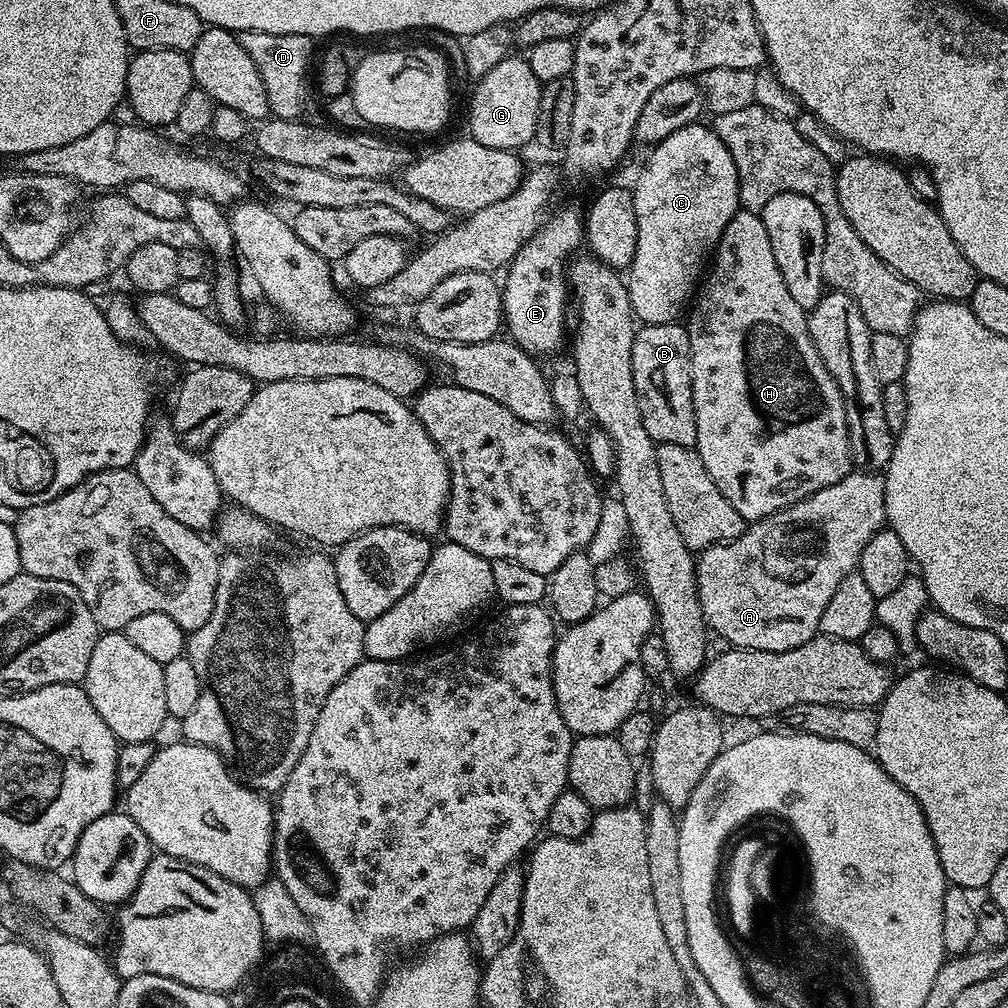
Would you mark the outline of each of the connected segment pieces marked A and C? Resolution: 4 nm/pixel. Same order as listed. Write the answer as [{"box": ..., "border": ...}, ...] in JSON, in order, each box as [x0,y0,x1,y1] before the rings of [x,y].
[{"box":[696,470,886,652],"border":[[[853,470],[838,482],[834,482],[834,486],[826,486],[822,490],[810,494],[804,500],[792,504],[796,508],[792,514],[792,520],[822,526],[824,538],[826,538],[826,544],[822,546],[822,550],[804,562],[806,568],[800,568],[806,574],[800,574],[802,582],[796,584],[796,590],[794,590],[794,586],[780,582],[780,580],[784,580],[784,576],[788,576],[784,566],[786,566],[786,562],[790,562],[790,558],[780,556],[784,552],[780,552],[780,548],[774,546],[776,542],[772,538],[772,532],[770,532],[770,546],[768,546],[770,552],[766,552],[766,554],[770,554],[770,562],[766,562],[766,566],[770,566],[770,568],[774,566],[772,572],[778,574],[778,578],[776,576],[764,578],[764,574],[766,574],[764,560],[762,560],[764,548],[758,544],[754,534],[750,534],[750,530],[754,530],[754,522],[749,523],[745,527],[744,533],[738,538],[726,540],[722,544],[711,544],[699,553],[696,560],[696,593],[700,596],[705,621],[715,635],[717,632],[722,639],[729,640],[727,643],[733,648],[781,652],[810,642],[812,637],[820,632],[820,619],[822,610],[826,610],[826,602],[830,602],[830,598],[834,598],[834,590],[838,590],[842,578],[846,578],[846,574],[857,571],[862,550],[866,550],[870,538],[874,538],[874,534],[881,531],[886,524],[883,475],[872,470],[863,471]]]},{"box":[626,122,741,324],"border":[[[693,122],[674,130],[649,151],[653,152],[649,154],[640,172],[640,181],[632,192],[638,222],[638,246],[626,283],[635,319],[644,324],[670,324],[679,317],[676,315],[683,310],[684,303],[688,299],[689,303],[697,291],[696,279],[700,276],[704,259],[706,264],[730,218],[734,218],[741,207],[740,175],[736,173],[730,150],[726,150],[715,127],[708,125],[707,128],[700,123]]]}]

